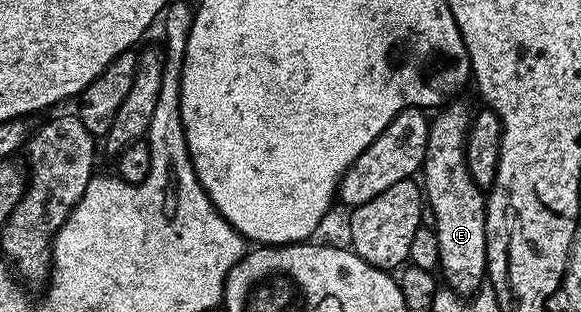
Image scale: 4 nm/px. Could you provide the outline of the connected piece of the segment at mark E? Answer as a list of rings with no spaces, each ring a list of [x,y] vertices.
[[[453,99],[431,118],[422,166],[422,192],[434,213],[440,256],[438,269],[444,272],[443,284],[460,295],[475,294],[485,284],[487,270],[486,193],[474,183],[474,179],[470,179],[464,154],[472,115],[471,108],[467,109],[460,99]]]

